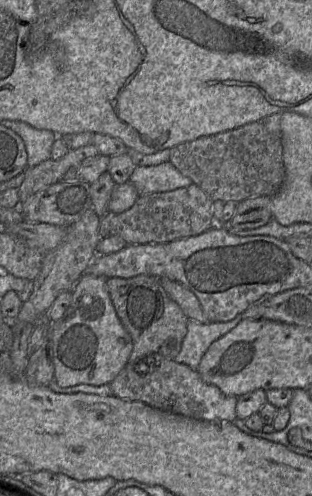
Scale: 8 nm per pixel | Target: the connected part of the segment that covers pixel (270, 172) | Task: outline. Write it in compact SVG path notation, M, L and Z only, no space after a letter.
M274 113L235 129L181 143L170 149L169 162L184 176L190 178L193 184L200 187L212 201L239 203L249 198L272 197L285 180L280 117L281 113Z

